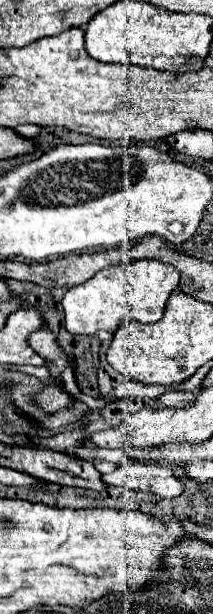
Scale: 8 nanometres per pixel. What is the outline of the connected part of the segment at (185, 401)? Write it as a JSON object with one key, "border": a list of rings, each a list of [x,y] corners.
{"border":[[[168,391],[158,399],[164,407],[174,407],[174,409],[182,409],[192,405],[194,395],[192,393],[184,393],[184,391]]]}

